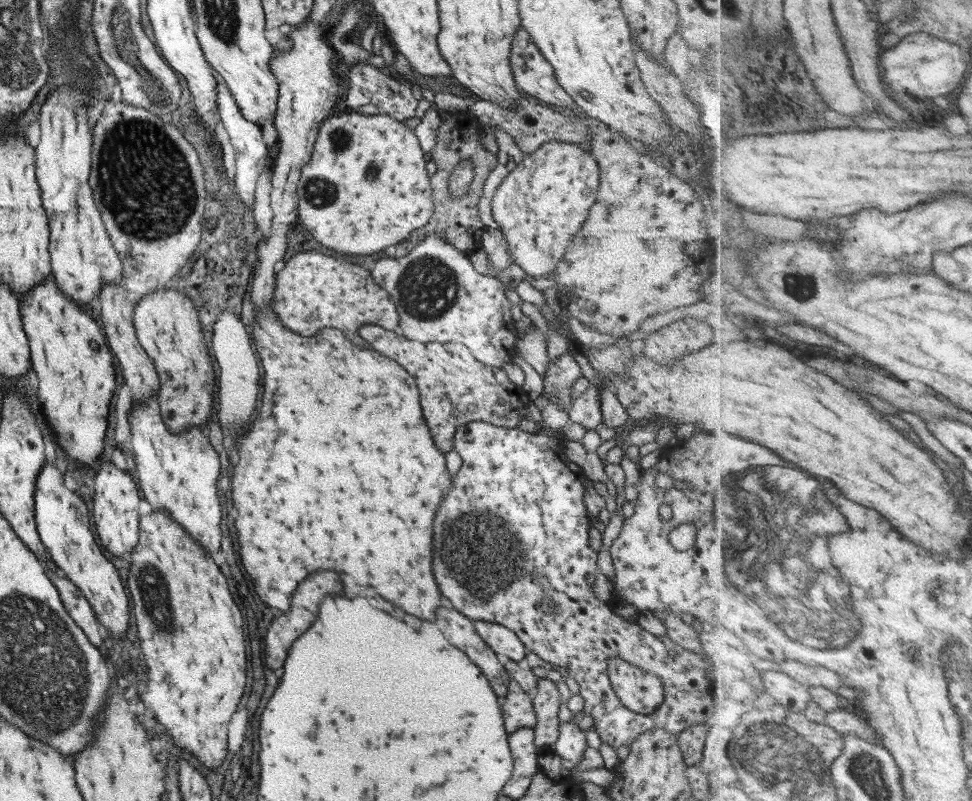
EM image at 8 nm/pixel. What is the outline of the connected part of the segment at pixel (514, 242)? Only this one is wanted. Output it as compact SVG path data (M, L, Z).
M561 141L542 144L538 150L524 156L523 160L502 180L492 197L494 220L506 239L508 254L526 274L535 279L547 278L555 271L566 251L588 219L590 208L598 198L600 169L596 159L580 145Z

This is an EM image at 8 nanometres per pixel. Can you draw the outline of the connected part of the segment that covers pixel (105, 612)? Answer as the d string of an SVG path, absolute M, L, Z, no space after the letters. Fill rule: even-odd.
M45 460L45 465L37 476L34 493L37 531L58 570L66 573L68 580L81 590L96 619L105 626L110 644L112 638L124 638L128 630L128 595L124 594L116 566L106 558L103 554L105 551L100 549L96 538L92 536L86 504L79 495L64 485L63 476L54 467L54 463Z

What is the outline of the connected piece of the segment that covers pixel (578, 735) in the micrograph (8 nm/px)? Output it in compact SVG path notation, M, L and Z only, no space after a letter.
M574 717L559 724L559 735L552 748L567 765L578 764L584 756L586 747L586 732L581 730Z

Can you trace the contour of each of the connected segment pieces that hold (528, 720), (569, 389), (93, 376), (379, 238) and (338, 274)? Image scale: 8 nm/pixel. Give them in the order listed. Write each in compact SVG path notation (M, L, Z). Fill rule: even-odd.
M511 679L508 694L500 698L503 723L508 733L516 732L519 728L535 727L537 718L531 700L532 698L520 688L520 685Z
M569 353L558 356L547 366L543 378L543 391L540 401L553 402L566 410L566 405L574 399L574 382L583 376L580 366Z
M52 278L42 280L27 294L23 294L20 304L23 327L29 340L31 365L39 380L37 398L40 402L41 414L52 432L56 434L58 444L72 458L74 466L86 466L88 470L92 470L92 466L95 466L98 456L104 450L110 400L116 388L114 355L88 307L78 306L77 302L65 296Z
M348 111L338 118L327 117L319 128L310 160L297 184L300 222L322 246L342 254L368 256L392 244L400 244L416 228L428 227L433 216L431 177L426 171L424 154L415 132L393 116Z
M300 252L288 260L275 280L271 309L279 321L288 330L296 330L296 334L309 337L320 328L332 326L342 330L356 346L370 348L358 336L360 326L376 324L389 331L398 331L399 314L390 295L374 284L370 272L358 264L336 260L320 252Z

